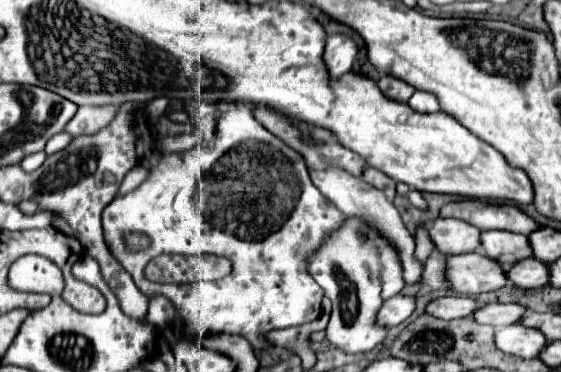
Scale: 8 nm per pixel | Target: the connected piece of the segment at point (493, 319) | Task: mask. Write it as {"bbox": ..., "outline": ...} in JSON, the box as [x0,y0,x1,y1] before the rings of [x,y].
{"bbox":[474,303,526,327],"outline":[[[492,303],[492,305],[484,305],[474,313],[474,319],[478,323],[486,323],[492,327],[506,327],[506,325],[514,325],[520,323],[522,317],[526,315],[526,307],[518,305],[518,303]]]}

